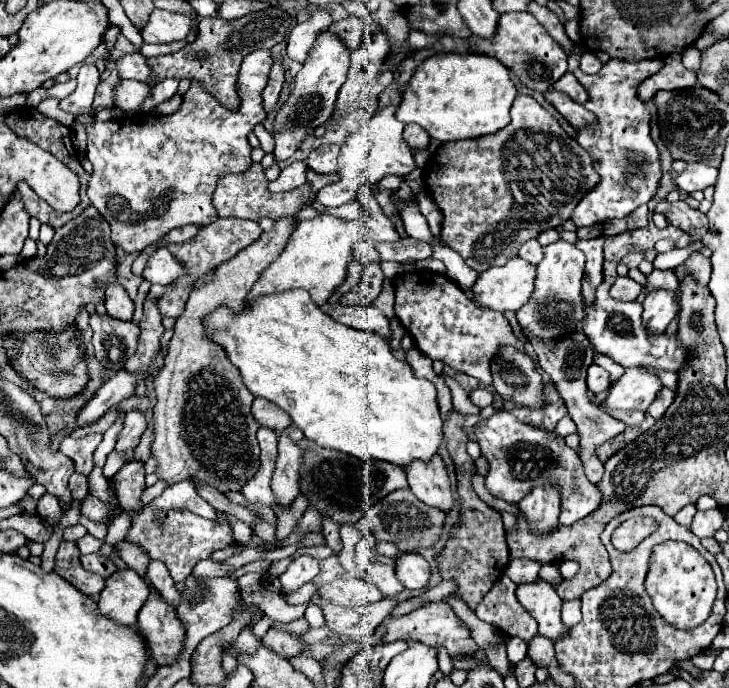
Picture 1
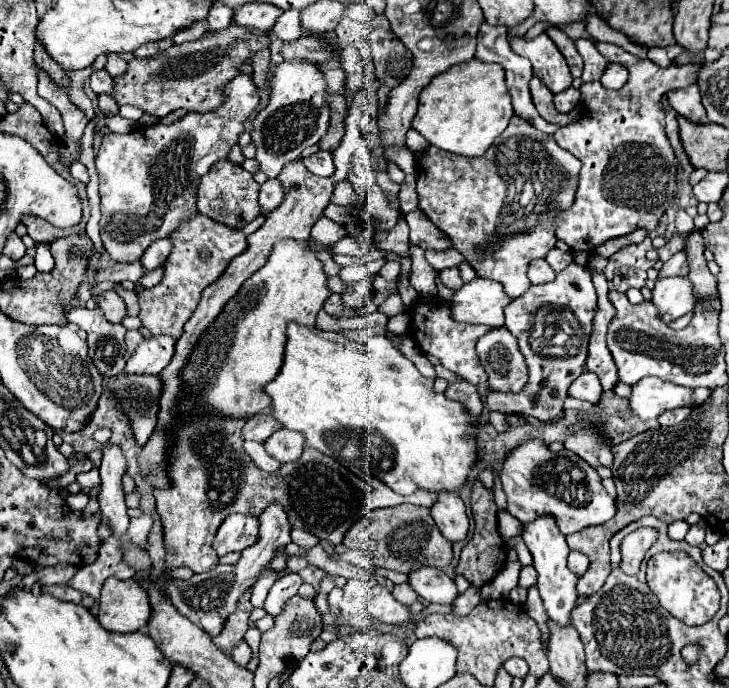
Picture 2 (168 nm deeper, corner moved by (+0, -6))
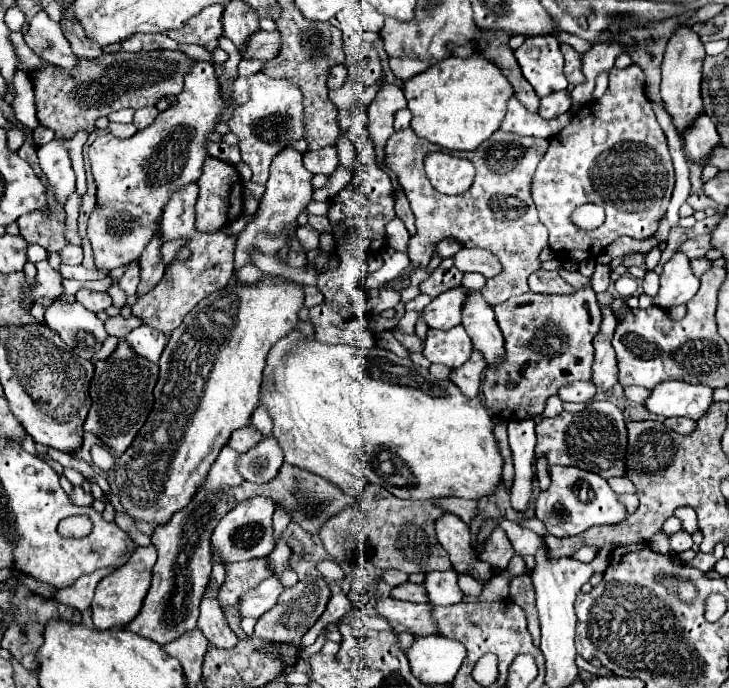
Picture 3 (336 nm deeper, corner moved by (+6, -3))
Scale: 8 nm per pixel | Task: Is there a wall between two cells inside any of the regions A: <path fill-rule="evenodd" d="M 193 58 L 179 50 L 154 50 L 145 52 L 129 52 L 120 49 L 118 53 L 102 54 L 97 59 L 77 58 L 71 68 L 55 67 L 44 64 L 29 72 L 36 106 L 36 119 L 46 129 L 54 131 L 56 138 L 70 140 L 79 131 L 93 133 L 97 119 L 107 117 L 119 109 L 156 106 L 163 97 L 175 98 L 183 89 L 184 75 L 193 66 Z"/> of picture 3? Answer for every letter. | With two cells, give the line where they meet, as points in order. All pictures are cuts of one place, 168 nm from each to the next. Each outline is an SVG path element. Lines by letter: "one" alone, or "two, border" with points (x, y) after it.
A: one

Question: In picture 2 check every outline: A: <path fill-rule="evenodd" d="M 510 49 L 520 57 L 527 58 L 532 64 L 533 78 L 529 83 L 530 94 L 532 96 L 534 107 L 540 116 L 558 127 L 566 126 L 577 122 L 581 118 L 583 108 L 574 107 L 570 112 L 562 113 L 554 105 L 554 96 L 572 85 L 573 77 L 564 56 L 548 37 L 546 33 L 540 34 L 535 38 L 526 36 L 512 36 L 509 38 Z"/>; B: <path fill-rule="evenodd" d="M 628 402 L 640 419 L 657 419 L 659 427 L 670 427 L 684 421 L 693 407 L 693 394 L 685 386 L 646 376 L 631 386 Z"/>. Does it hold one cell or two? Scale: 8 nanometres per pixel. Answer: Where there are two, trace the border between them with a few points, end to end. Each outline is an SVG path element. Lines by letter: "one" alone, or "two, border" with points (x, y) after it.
A: two, border (533, 77), (536, 76), (554, 95)
B: two, border (690, 407), (688, 405), (681, 405), (666, 409), (656, 418)

